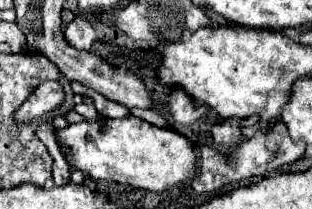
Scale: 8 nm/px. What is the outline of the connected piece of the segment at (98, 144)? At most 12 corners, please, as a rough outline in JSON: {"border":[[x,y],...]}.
{"border":[[137,117],[55,129],[95,181],[165,191],[197,171],[183,135]]}

